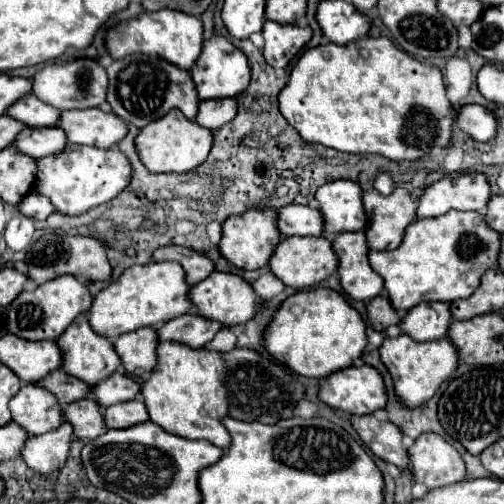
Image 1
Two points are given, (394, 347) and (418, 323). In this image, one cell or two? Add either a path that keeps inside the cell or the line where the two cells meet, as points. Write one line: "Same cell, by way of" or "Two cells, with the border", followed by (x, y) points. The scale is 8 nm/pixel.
Two cells, with the border (403, 333), (407, 334), (407, 336), (410, 336), (412, 338), (412, 341), (415, 342), (428, 342), (433, 340), (440, 340), (446, 337)

